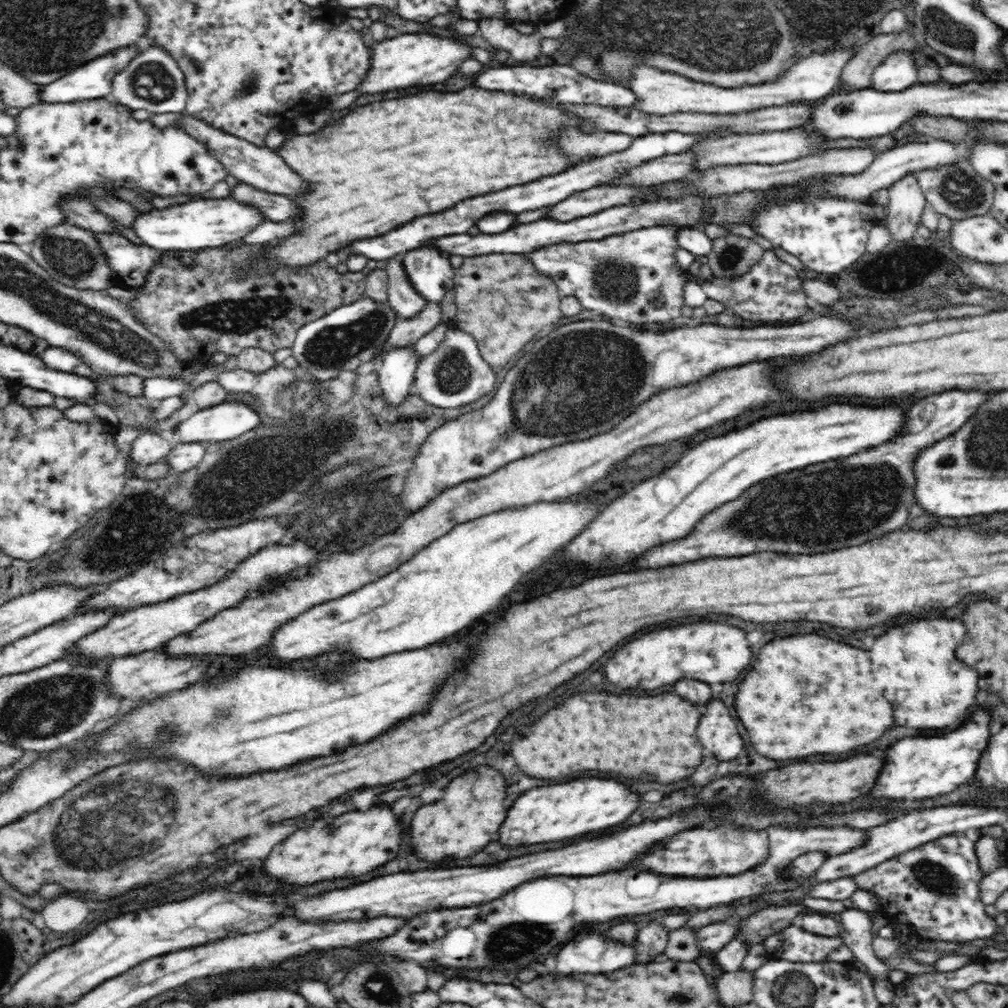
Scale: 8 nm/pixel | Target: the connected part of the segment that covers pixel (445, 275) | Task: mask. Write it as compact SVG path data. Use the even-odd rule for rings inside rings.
M426 244L408 251L402 256L402 265L404 265L408 280L412 283L414 290L427 302L439 303L444 298L444 294L454 286L455 269L451 266L449 257L450 255Z

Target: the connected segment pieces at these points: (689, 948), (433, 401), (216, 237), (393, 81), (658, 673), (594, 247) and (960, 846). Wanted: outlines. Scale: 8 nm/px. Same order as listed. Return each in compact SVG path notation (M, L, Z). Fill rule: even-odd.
M684 927L669 931L666 948L663 952L663 957L675 961L694 961L703 951L697 945L695 931Z
M450 325L438 348L428 356L418 358L411 394L416 394L427 404L437 408L458 408L490 395L496 386L495 371L482 358L475 338Z
M206 198L191 200L186 204L170 206L164 210L139 212L132 224L134 232L144 245L159 251L211 249L226 246L228 242L240 240L258 228L265 220L256 206L241 204L234 198Z
M402 33L369 48L369 69L357 89L366 94L402 90L444 82L455 73L457 66L471 57L472 47L454 38L440 38L428 33Z
M698 622L658 630L626 644L606 662L604 674L610 684L622 690L658 690L682 678L704 680L706 684L730 682L750 666L750 660L752 652L744 630L720 622Z
M676 223L642 227L598 240L554 243L538 247L525 255L530 258L536 273L550 277L562 296L575 296L588 311L598 310L610 318L632 324L668 324L682 316L684 306L682 288L686 284L686 277L677 265L676 258L676 250L679 249L676 232L680 228L683 226Z
M952 834L886 859L862 874L853 876L853 879L859 889L873 893L878 898L881 913L892 923L907 925L909 930L922 939L968 942L978 938L995 938L996 921L986 914L981 899L980 882L985 875L976 856L975 842L964 834Z

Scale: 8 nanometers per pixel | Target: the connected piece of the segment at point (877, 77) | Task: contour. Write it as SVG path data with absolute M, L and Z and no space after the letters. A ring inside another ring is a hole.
M910 51L889 54L872 73L871 87L880 92L901 91L918 82L918 68Z

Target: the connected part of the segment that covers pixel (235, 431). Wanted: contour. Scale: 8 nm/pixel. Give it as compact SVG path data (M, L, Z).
M228 399L228 402L208 409L198 410L188 419L178 422L175 430L178 432L182 443L215 443L236 438L236 436L252 430L254 426L258 426L261 419L260 414L256 413L256 410L251 409L248 405Z

